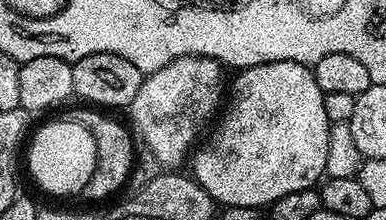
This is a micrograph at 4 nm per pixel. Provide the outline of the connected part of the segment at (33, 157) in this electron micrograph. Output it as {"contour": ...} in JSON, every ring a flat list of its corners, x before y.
{"contour":[[75,120,48,122,35,134,36,131,26,146,27,173,29,170,33,180,56,198,68,198,71,194,83,195,86,180,90,180,96,163,94,136,90,136,83,124]]}

